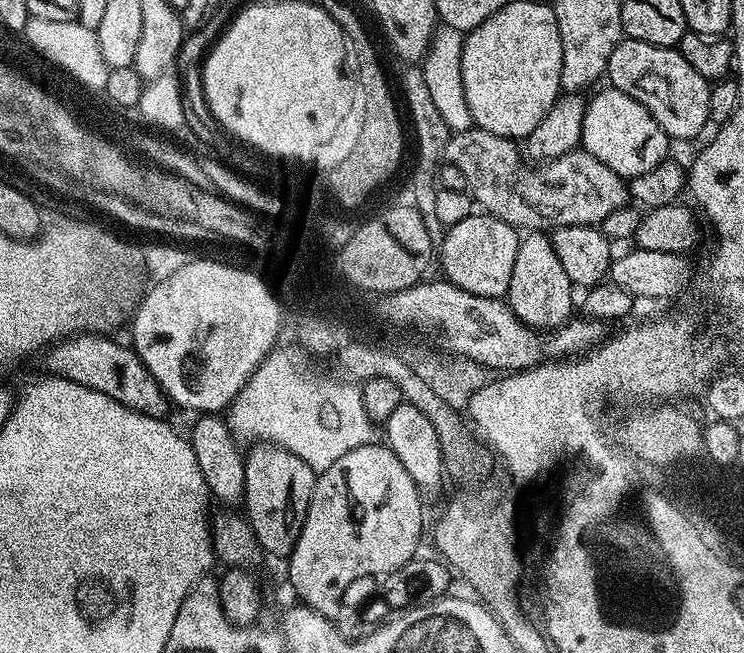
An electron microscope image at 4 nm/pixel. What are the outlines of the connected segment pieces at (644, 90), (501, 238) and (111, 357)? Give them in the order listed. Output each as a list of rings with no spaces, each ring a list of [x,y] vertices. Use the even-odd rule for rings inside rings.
[[[621,39],[610,54],[606,80],[611,87],[630,94],[634,102],[646,106],[646,110],[662,126],[664,133],[673,141],[692,140],[710,121],[710,81],[702,78],[676,48],[654,46],[650,42]]]
[[[473,214],[462,218],[443,233],[444,241],[438,244],[438,260],[443,279],[486,298],[504,298],[508,295],[510,274],[514,274],[514,258],[518,258],[521,233],[497,216]]]
[[[77,334],[57,340],[43,353],[43,371],[49,376],[65,376],[67,380],[98,390],[135,412],[167,417],[168,408],[170,409],[168,395],[162,390],[162,386],[158,386],[158,382],[154,382],[154,374],[146,370],[136,349],[127,343],[119,344],[116,340],[108,339],[112,338],[104,334]]]

